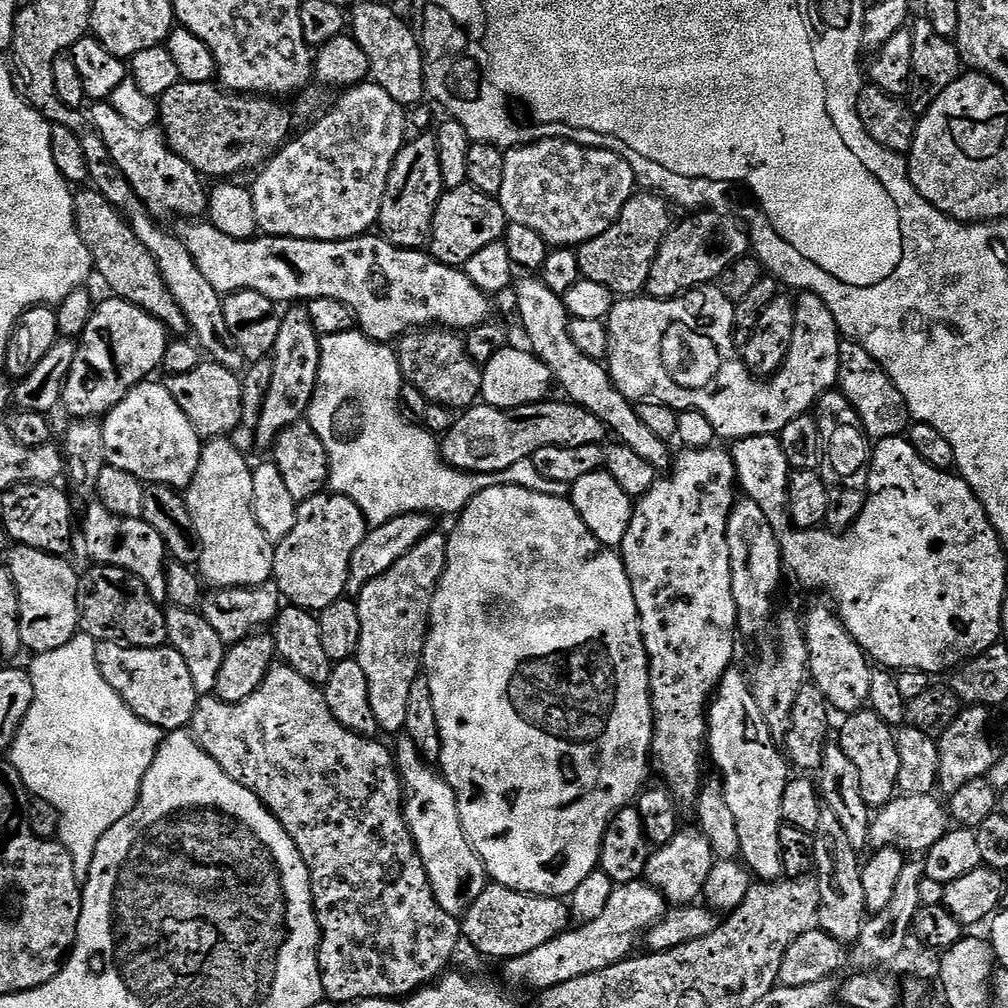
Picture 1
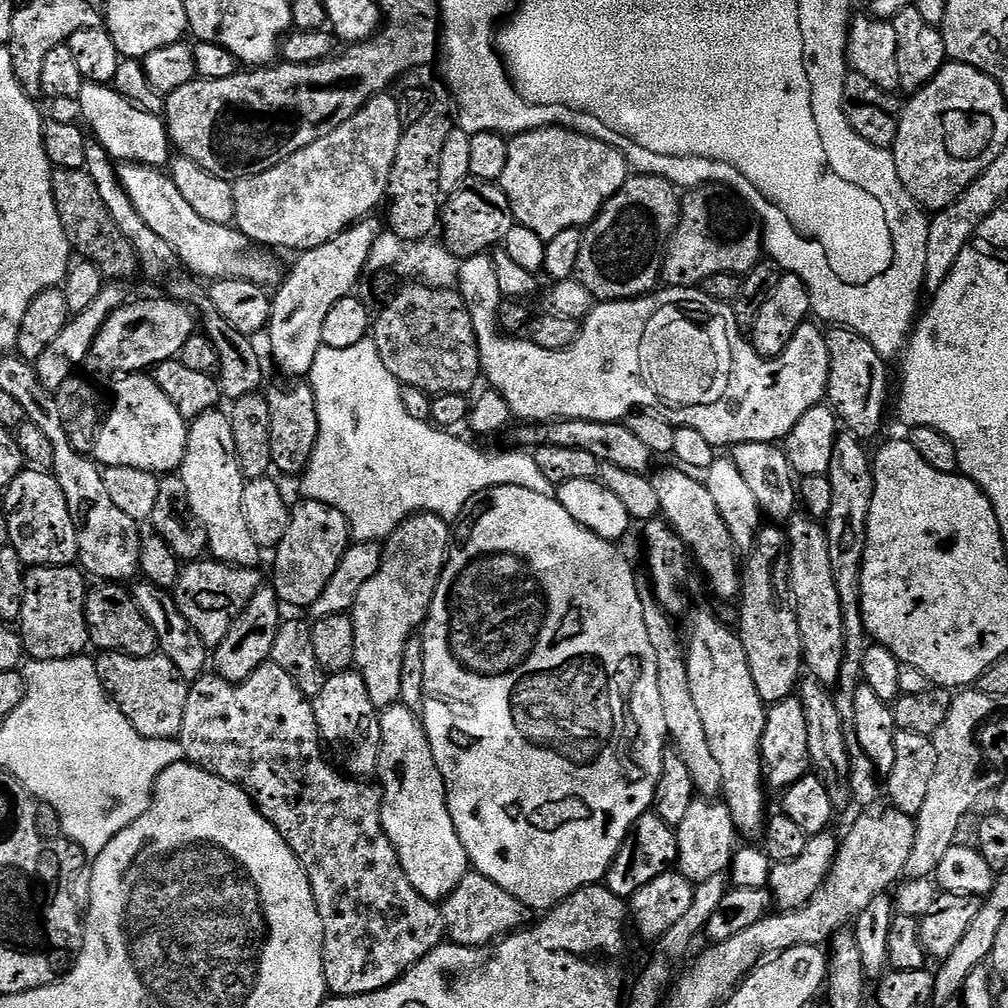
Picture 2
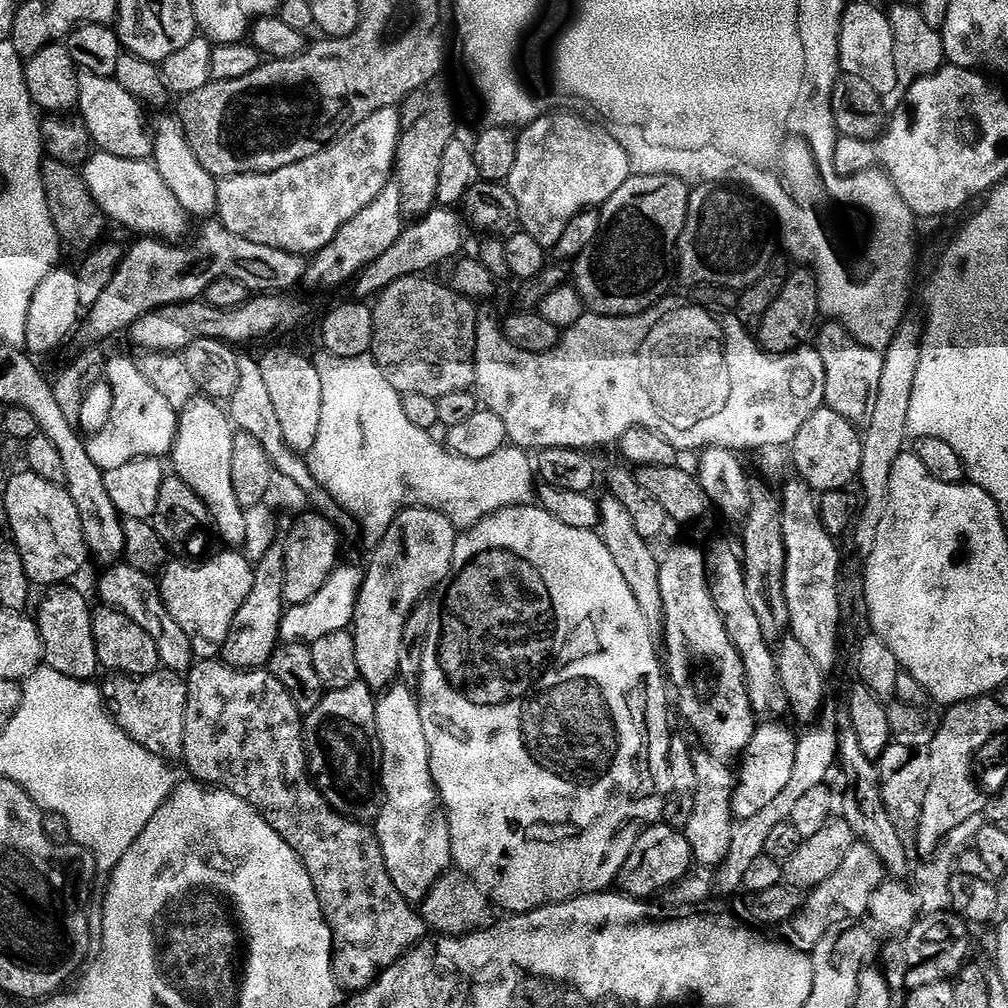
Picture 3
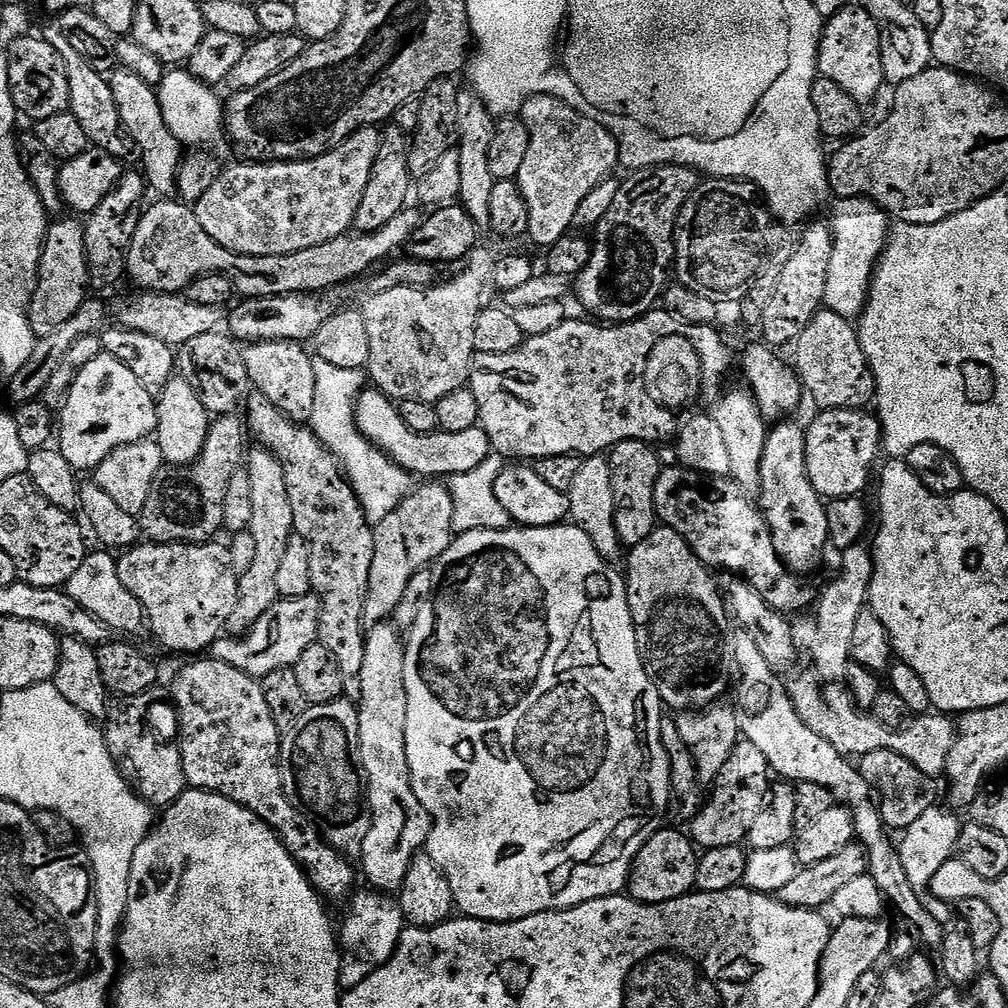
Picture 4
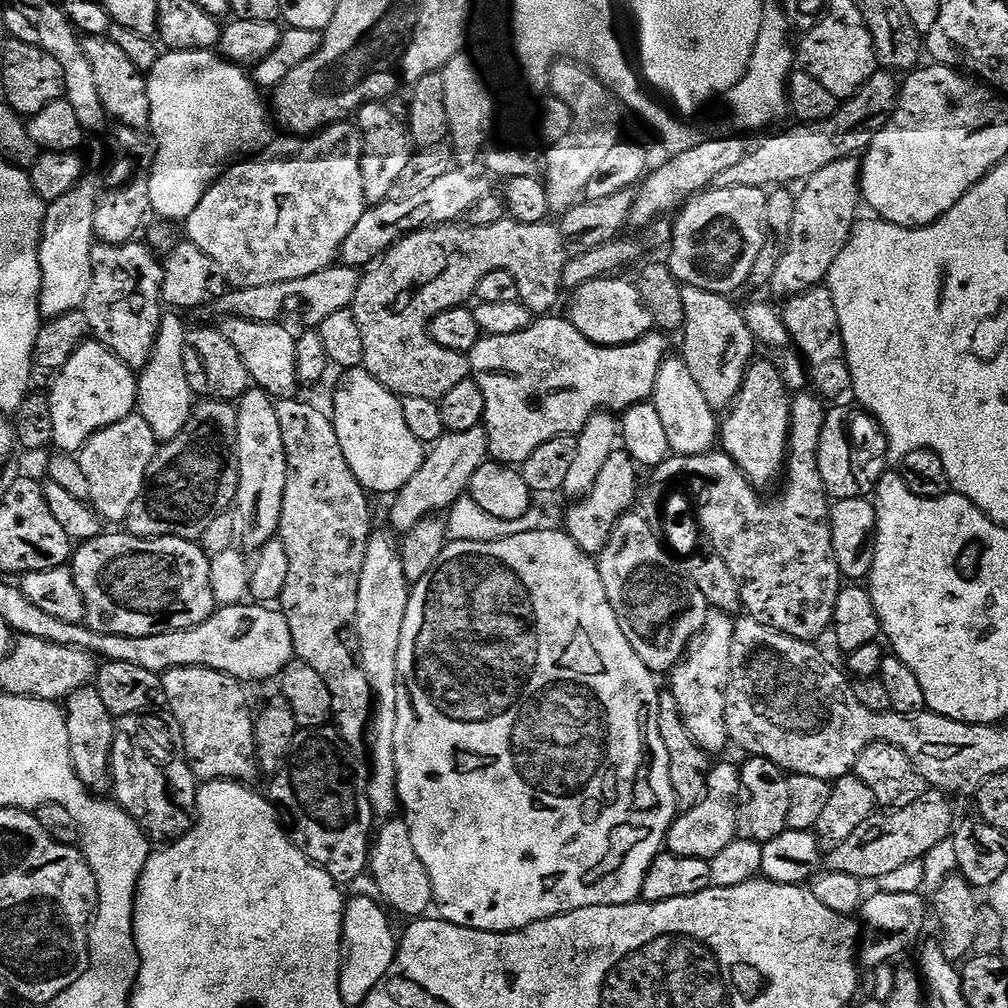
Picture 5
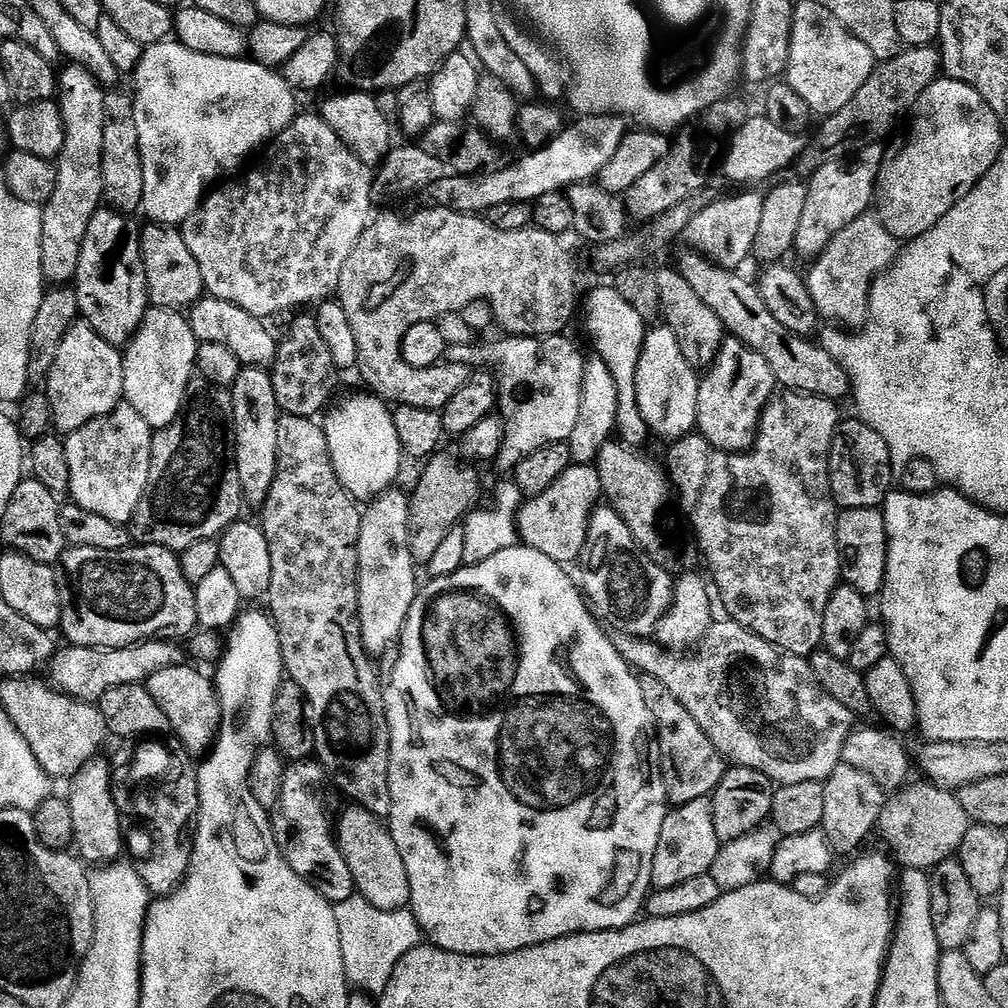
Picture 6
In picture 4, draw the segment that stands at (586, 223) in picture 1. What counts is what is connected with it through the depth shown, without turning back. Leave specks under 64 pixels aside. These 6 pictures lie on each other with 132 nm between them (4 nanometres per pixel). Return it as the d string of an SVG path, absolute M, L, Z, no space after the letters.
M537 94L524 103L522 116L528 123L529 145L526 158L518 175L518 183L530 210L530 226L527 235L538 243L551 246L573 231L575 214L582 200L598 184L611 177L621 163L620 142L615 131L599 124L595 115L587 111L576 112L577 105L556 94Z

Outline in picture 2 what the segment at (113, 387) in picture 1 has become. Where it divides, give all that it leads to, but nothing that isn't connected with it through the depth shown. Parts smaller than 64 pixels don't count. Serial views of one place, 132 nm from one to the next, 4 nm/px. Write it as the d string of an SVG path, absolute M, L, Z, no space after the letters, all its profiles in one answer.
M136 300L125 302L102 326L92 347L91 359L104 372L144 374L167 360L177 359L198 328L193 309L178 300Z

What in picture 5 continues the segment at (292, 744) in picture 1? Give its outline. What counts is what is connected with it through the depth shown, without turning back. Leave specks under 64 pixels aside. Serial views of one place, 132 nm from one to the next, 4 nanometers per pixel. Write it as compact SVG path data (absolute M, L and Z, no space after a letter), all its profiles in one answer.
M175 668L163 673L164 700L166 708L172 711L174 719L180 723L180 736L184 739L182 755L187 760L190 770L197 781L234 780L252 782L258 776L256 763L256 743L254 742L254 708L248 705L248 696L244 693L245 685L213 668Z

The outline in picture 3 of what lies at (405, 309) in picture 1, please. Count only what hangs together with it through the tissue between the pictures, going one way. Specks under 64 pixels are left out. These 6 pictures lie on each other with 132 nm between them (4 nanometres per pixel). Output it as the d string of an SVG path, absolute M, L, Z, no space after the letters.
M93 151L92 157L82 166L84 182L89 194L94 198L100 211L109 221L129 228L140 238L165 238L175 241L184 232L186 213L170 191L170 186L162 182L155 163L151 159L131 160L118 158L109 152Z

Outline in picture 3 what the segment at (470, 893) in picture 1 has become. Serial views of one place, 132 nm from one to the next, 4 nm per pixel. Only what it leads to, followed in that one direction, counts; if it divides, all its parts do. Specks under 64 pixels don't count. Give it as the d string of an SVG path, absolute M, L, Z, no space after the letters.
M403 682L393 683L379 693L376 701L376 743L378 784L382 792L384 788L385 800L376 816L374 835L396 889L409 901L419 902L437 877L449 871L452 847L440 793L432 781L420 702L417 693Z

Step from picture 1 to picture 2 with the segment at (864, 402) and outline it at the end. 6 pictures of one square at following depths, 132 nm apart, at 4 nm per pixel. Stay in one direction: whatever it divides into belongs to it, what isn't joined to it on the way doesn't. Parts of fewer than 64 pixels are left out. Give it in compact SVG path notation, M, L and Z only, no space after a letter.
M829 327L826 332L830 354L827 403L847 431L869 442L884 424L884 407L888 404L888 368L866 338L844 327Z

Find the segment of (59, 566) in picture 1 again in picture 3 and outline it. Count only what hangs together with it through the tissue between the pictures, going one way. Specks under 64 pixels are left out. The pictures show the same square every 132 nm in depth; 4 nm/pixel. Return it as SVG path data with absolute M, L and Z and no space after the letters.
M56 586L49 592L52 593L40 604L40 616L35 617L44 643L44 664L58 670L58 674L66 674L66 678L91 681L100 668L92 633L93 609L88 608L87 598L72 586Z

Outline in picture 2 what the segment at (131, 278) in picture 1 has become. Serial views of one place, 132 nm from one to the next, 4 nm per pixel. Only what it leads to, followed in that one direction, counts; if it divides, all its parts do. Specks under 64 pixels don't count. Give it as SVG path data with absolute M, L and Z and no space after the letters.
M55 169L52 173L52 193L68 242L79 255L80 252L84 255L81 257L85 261L97 264L105 277L115 278L120 282L130 279L136 268L138 272L141 267L140 257L134 246L126 242L114 218L110 218L110 210L106 210L106 202L102 202L102 194L98 194L98 186L94 186L94 178L90 178L87 170Z

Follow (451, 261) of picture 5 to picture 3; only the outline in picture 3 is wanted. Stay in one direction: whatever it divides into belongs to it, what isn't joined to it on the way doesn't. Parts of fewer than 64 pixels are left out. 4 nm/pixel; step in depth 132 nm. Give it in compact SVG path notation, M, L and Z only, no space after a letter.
M407 276L380 293L372 308L374 342L370 355L394 390L403 395L424 394L436 400L442 394L467 392L475 385L478 311L471 299L458 295L443 283L435 284L428 279L432 278Z

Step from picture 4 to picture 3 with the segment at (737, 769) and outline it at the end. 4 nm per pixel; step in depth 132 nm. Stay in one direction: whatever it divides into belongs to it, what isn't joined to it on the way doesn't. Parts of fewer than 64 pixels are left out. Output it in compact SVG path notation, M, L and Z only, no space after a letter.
M764 722L757 727L738 760L740 772L738 768L738 779L732 789L732 815L737 821L753 817L785 789L794 765L796 741L794 732L783 728L780 722Z

